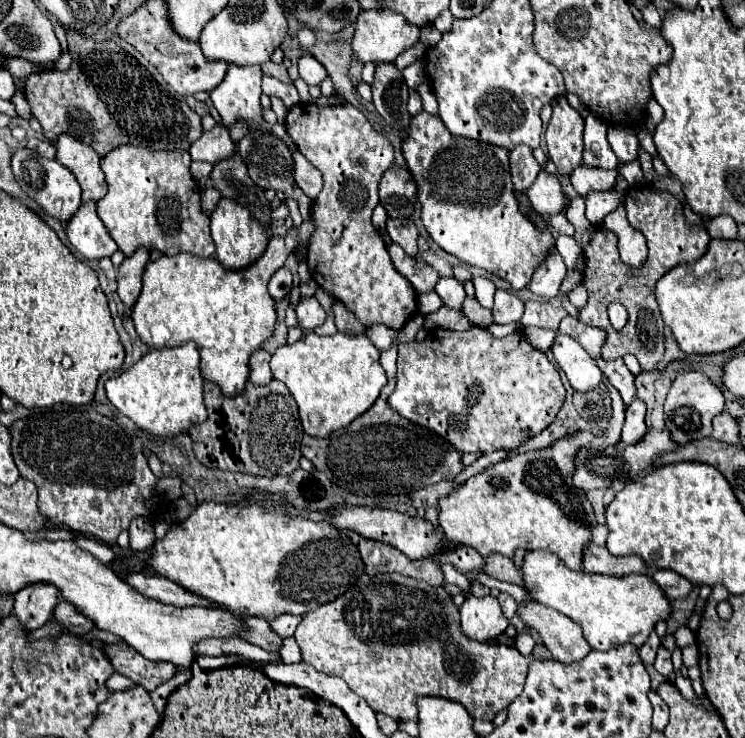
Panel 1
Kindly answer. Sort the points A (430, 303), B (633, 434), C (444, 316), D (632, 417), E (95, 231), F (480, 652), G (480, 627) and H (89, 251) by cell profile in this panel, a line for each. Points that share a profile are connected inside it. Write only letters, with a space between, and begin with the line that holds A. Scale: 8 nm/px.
A
B D
C
E H
F
G

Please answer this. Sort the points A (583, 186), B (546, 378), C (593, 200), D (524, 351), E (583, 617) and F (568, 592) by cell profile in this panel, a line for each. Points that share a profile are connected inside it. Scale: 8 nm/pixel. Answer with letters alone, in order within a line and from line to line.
A
B D
C
E F

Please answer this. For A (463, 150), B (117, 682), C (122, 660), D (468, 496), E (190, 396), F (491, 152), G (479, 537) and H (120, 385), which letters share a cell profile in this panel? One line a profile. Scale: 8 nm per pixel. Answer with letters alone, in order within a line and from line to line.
A F
B
C
D G
E H

